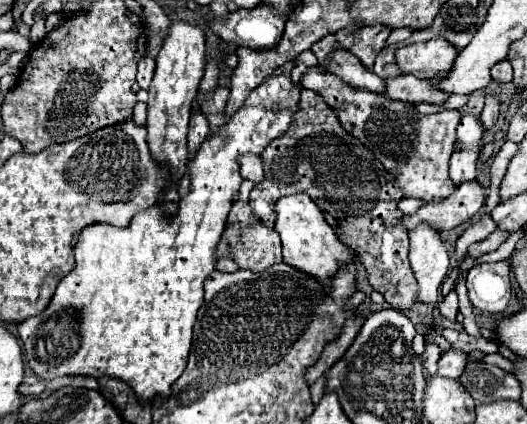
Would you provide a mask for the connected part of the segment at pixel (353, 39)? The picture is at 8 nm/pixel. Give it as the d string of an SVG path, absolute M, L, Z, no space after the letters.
M376 23L376 25L360 27L358 31L352 27L344 27L342 31L336 31L334 37L344 45L346 51L356 55L362 61L362 65L372 69L374 59L376 59L378 51L386 45L390 31L392 31L390 27Z

